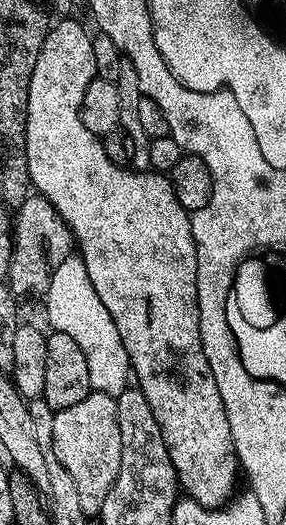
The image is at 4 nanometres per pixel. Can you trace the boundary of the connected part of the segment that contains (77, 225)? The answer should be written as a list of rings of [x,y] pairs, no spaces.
[[[61,17],[57,24],[50,26],[45,33],[45,40],[42,43],[41,51],[37,54],[37,61],[34,65],[33,72],[29,77],[29,92],[27,93],[27,103],[26,107],[28,109],[28,116],[25,118],[25,152],[27,153],[27,169],[29,170],[29,182],[31,184],[32,190],[39,194],[47,200],[52,207],[55,208],[59,217],[69,226],[70,232],[73,236],[73,242],[75,244],[76,250],[79,252],[83,265],[87,269],[87,277],[91,277],[91,285],[95,285],[95,293],[99,297],[99,301],[103,301],[103,305],[107,305],[107,313],[111,313],[111,317],[115,321],[115,329],[119,329],[119,337],[123,341],[123,349],[127,349],[129,354],[129,361],[132,367],[131,375],[135,380],[136,386],[140,387],[143,397],[147,397],[147,405],[151,405],[151,413],[155,413],[155,421],[159,425],[159,429],[163,433],[163,441],[167,445],[169,450],[169,456],[173,462],[173,468],[177,471],[177,481],[180,490],[184,492],[186,496],[190,499],[194,499],[199,505],[204,507],[224,507],[230,499],[233,498],[235,492],[238,490],[237,487],[237,473],[239,477],[239,464],[237,462],[237,450],[233,444],[233,438],[231,437],[231,425],[227,425],[227,409],[223,405],[223,397],[219,397],[219,385],[215,385],[215,379],[210,378],[210,369],[206,366],[205,359],[202,358],[201,350],[203,350],[203,341],[201,340],[201,330],[199,329],[199,309],[197,308],[197,262],[195,262],[193,257],[193,247],[190,244],[189,227],[186,227],[185,215],[182,215],[181,208],[178,207],[177,201],[179,197],[175,197],[175,189],[173,188],[172,182],[164,174],[154,173],[152,170],[148,171],[135,171],[130,169],[128,166],[113,163],[107,157],[105,152],[105,144],[102,142],[98,136],[91,133],[91,129],[87,129],[83,125],[81,120],[81,102],[83,101],[83,93],[87,93],[87,85],[96,76],[95,67],[95,56],[92,52],[92,41],[94,36],[85,32],[85,27],[81,23],[76,23],[75,20],[69,19],[73,17]]]

